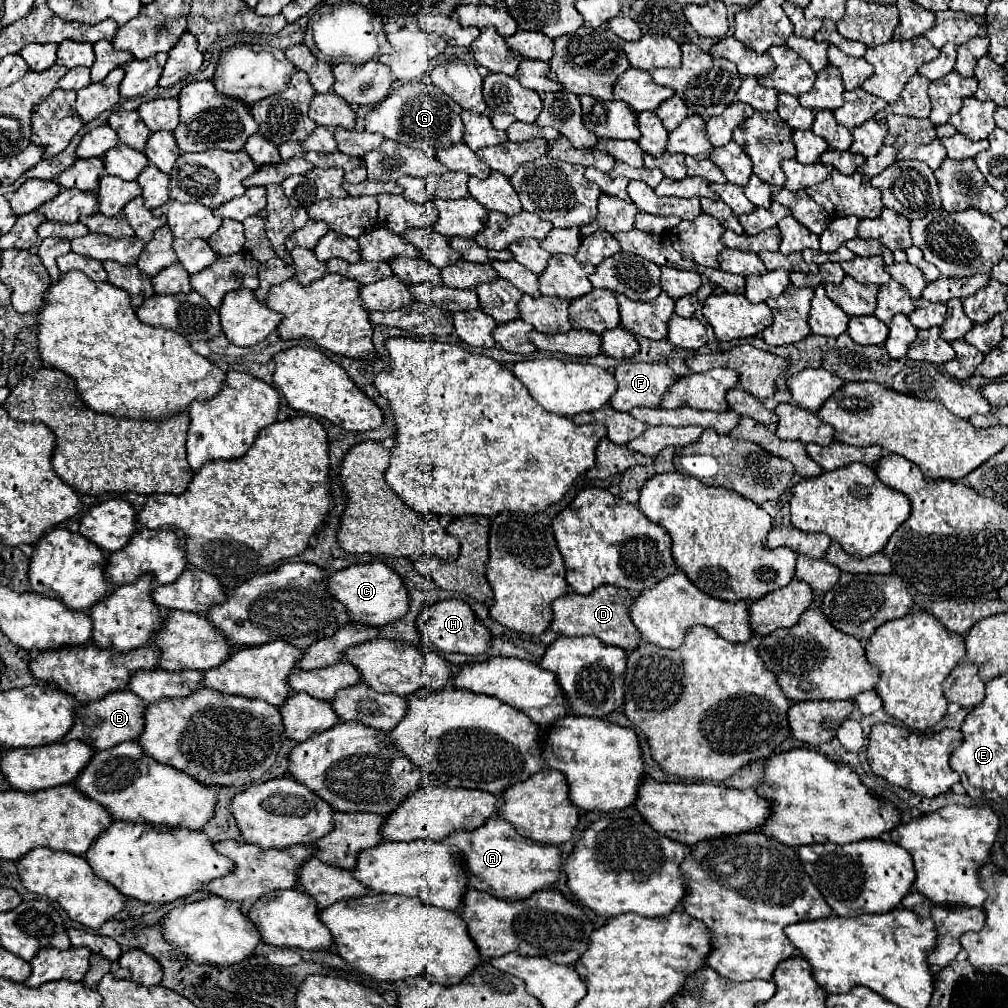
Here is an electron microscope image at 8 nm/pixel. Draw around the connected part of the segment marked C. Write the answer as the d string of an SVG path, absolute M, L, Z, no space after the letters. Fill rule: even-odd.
M362 563L362 565L350 565L346 569L334 571L330 577L324 579L326 589L330 595L334 595L348 611L352 621L360 621L362 625L370 627L384 627L388 623L394 623L396 619L404 617L408 611L408 593L400 581L400 577L384 563Z

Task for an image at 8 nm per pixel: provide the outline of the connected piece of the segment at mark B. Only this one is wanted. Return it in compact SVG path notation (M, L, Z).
M124 689L124 691L110 693L100 701L90 701L80 705L74 713L74 727L64 735L62 741L80 739L90 747L94 747L96 751L100 751L100 749L114 747L122 741L138 739L138 735L142 733L142 727L144 727L144 701L132 691Z

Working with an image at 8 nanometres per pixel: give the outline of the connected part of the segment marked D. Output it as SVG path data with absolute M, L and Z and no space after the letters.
M600 585L588 595L570 593L570 595L558 597L552 603L554 617L552 617L550 629L554 633L566 635L566 637L588 637L588 635L594 635L604 645L616 645L616 647L620 647L620 649L630 653L642 641L640 633L634 629L634 625L630 623L630 617L628 617L628 605L632 603L632 599L634 597L626 589L618 589L618 587L612 587L612 585Z

